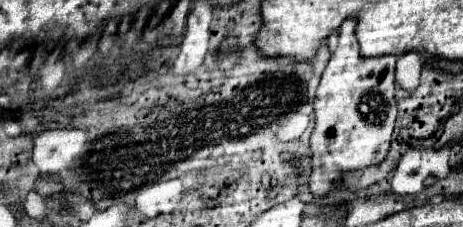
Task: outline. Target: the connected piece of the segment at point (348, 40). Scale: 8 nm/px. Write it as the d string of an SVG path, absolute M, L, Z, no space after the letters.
M348 18L338 36L338 48L332 54L314 100L314 132L310 138L312 148L312 174L308 180L310 192L318 198L328 196L346 172L364 170L382 164L390 150L390 138L396 122L394 100L394 64L396 56L362 58L358 54L358 40L354 34L356 22Z

